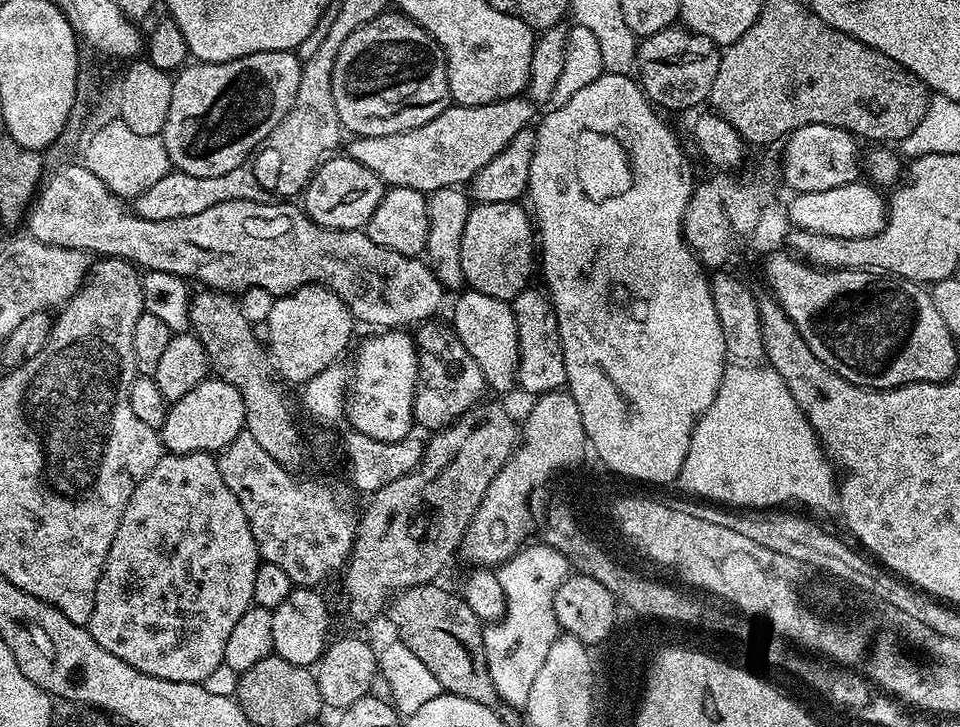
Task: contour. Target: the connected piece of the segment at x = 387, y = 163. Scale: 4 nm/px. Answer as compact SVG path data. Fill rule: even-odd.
M563 23L543 29L536 36L536 45L530 58L530 78L526 95L511 96L508 100L499 100L493 104L473 108L449 106L445 112L438 114L438 118L426 122L426 126L418 126L409 132L386 134L385 136L358 136L349 139L348 148L346 144L346 154L354 162L360 162L362 166L374 170L374 174L378 174L378 178L384 181L385 185L394 188L413 188L427 194L439 188L467 185L472 176L478 170L482 170L486 162L490 162L490 158L497 156L516 137L518 130L527 128L533 123L532 104L526 97L529 96L530 99L546 105L551 101L554 85L558 82L559 75L562 74L562 61L566 58L567 37L568 28Z

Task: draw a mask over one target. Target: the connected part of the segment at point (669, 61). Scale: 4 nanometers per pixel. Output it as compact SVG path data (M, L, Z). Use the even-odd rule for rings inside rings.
M673 26L658 30L658 34L650 34L639 41L636 50L635 71L640 71L638 83L644 89L645 96L657 109L669 108L672 112L684 112L687 108L699 109L707 101L710 90L714 86L714 77L718 75L718 62L721 49L710 38L697 32L689 32L683 26Z

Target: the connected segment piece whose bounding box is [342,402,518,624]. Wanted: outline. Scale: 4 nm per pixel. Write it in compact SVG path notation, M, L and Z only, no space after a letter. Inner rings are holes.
M481 402L475 404L471 410L464 416L460 416L448 428L441 428L435 433L436 436L432 441L428 440L424 455L412 472L406 473L404 477L400 477L390 482L389 485L384 486L377 492L371 493L368 505L365 506L364 512L359 513L356 521L356 537L352 543L352 555L348 557L348 563L342 573L344 579L345 592L348 594L348 616L356 624L368 624L376 615L385 611L386 605L389 603L390 597L393 594L399 594L405 588L413 588L414 586L422 586L423 584L430 584L439 581L440 575L444 572L444 567L452 560L452 555L455 557L460 549L460 542L470 522L474 518L474 514L478 510L478 506L482 502L482 498L486 494L486 490L490 486L490 482L498 474L498 470L502 470L502 466L508 461L513 449L518 443L518 424L512 421L512 416L500 404L488 404L489 402Z

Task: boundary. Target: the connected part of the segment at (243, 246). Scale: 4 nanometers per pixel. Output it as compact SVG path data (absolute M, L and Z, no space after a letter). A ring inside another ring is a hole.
M83 163L68 164L65 168L60 168L56 173L49 175L43 181L38 195L26 217L27 231L38 242L46 242L50 246L62 246L70 250L82 250L96 258L115 258L117 260L129 260L130 263L139 265L141 269L149 272L162 271L166 274L172 274L187 278L189 281L201 280L203 287L208 290L217 292L227 292L229 294L241 294L248 287L262 287L268 290L269 294L274 297L285 296L288 292L298 290L307 284L321 284L323 288L329 288L338 298L342 298L344 305L350 310L353 321L364 324L373 324L376 330L402 330L408 325L419 325L421 322L428 322L433 319L432 316L440 308L446 296L446 289L438 282L438 278L432 269L428 267L423 259L414 256L403 256L394 250L386 250L386 246L378 246L368 237L367 231L364 230L337 230L337 228L324 228L318 222L314 222L308 217L303 207L296 202L277 202L274 204L263 204L262 202L250 202L249 200L231 200L230 202L220 202L218 206L210 206L210 210L202 210L202 214L190 214L182 218L166 218L165 220L144 220L135 210L133 210L123 199L116 196L102 182L101 178L95 177L94 174L84 167Z

